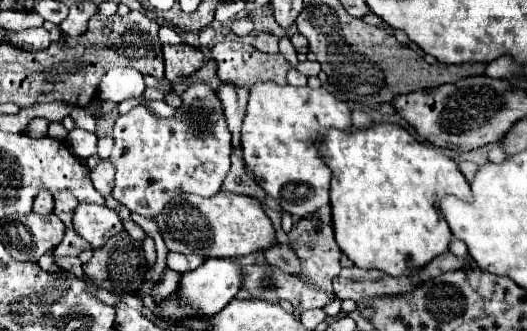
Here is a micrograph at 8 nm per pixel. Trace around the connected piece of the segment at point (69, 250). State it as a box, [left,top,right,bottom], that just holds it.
[53,234,91,258]

